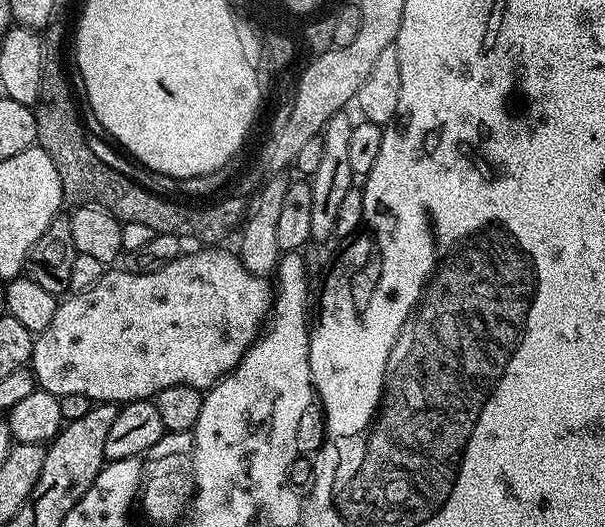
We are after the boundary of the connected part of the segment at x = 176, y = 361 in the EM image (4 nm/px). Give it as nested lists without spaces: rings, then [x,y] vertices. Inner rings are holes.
[[[197,248],[194,254],[182,253],[181,257],[171,260],[171,264],[159,268],[159,272],[132,274],[113,268],[102,274],[100,280],[90,290],[70,293],[64,299],[66,302],[62,301],[58,305],[55,316],[51,316],[51,324],[47,324],[47,328],[36,335],[33,343],[31,369],[37,377],[38,387],[58,396],[82,394],[97,404],[103,402],[124,404],[152,399],[159,392],[163,392],[163,388],[171,388],[172,386],[190,386],[205,392],[208,391],[210,386],[221,381],[226,374],[230,374],[232,370],[236,369],[237,365],[241,363],[241,358],[257,342],[267,319],[270,317],[271,307],[275,302],[275,290],[274,287],[273,290],[269,287],[268,281],[270,279],[268,277],[253,274],[234,251],[232,254],[229,250],[217,249],[221,248]]]

